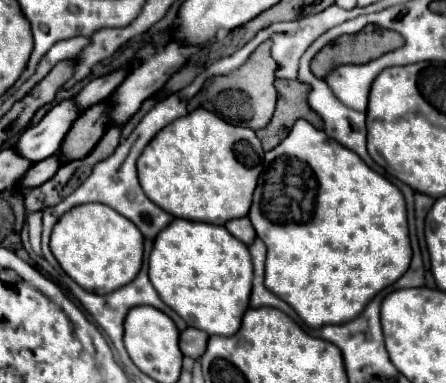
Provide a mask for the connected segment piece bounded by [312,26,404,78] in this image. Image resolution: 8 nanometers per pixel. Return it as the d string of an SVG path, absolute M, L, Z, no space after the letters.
M366 26L354 36L340 36L336 42L324 46L312 60L312 72L318 78L326 78L336 66L364 64L402 46L404 38L398 32Z

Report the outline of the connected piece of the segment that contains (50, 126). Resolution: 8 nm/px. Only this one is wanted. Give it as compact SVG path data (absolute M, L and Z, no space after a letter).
M74 98L58 102L42 120L40 124L28 128L16 148L24 152L30 160L44 160L52 156L52 152L60 150L60 144L64 142L64 136L68 134L68 128L72 128L74 120L80 116L80 110L76 108Z

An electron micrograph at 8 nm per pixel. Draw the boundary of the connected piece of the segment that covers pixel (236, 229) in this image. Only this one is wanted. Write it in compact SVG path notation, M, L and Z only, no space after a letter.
M238 218L238 220L230 220L226 222L228 232L232 232L238 240L242 240L244 244L252 244L256 238L256 230L252 226L252 222L248 218Z

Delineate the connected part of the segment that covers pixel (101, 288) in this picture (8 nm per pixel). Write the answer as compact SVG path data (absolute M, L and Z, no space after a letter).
M86 204L72 208L58 220L52 230L50 248L62 270L84 290L110 294L138 276L144 256L144 236L128 218L110 206Z

